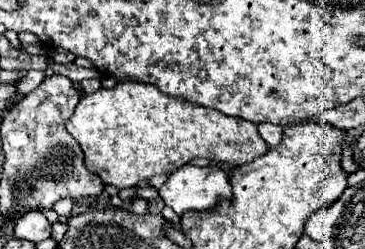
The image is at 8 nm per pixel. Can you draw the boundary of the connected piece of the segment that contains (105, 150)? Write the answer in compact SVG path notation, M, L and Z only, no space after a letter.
M128 80L118 82L110 90L100 88L92 96L82 96L74 116L66 122L66 130L78 140L84 152L86 168L96 176L100 176L104 184L114 186L118 190L134 188L140 182L160 174L172 174L194 158L206 158L210 162L236 168L268 152L268 146L260 138L256 124L234 116L226 116L212 108L194 106L182 98L164 96L152 84L140 84L140 82L128 82Z

